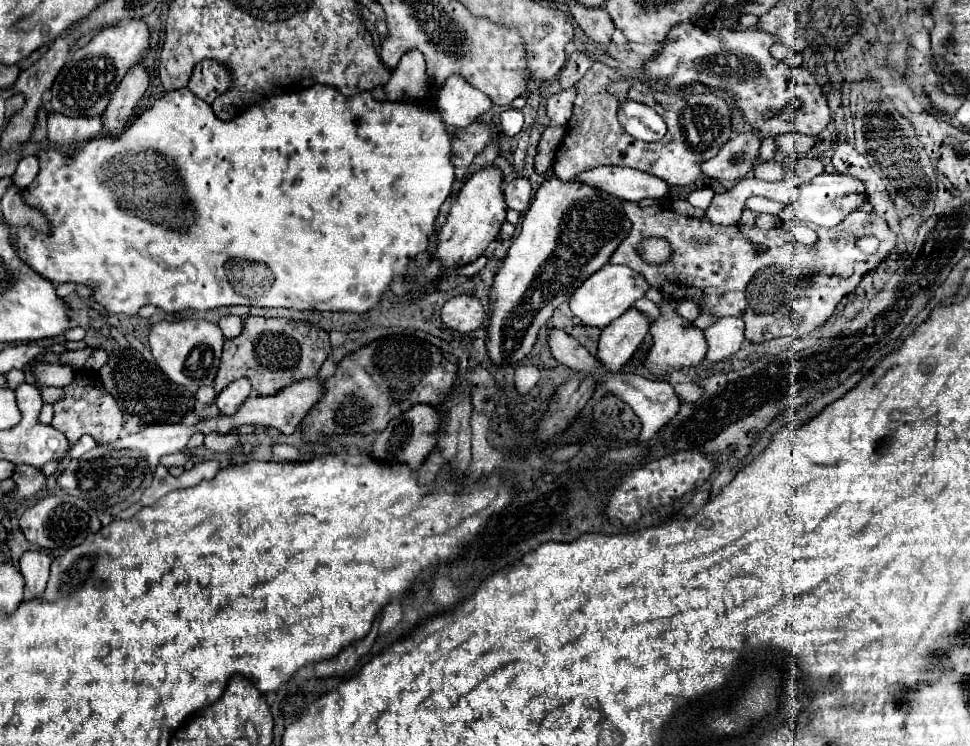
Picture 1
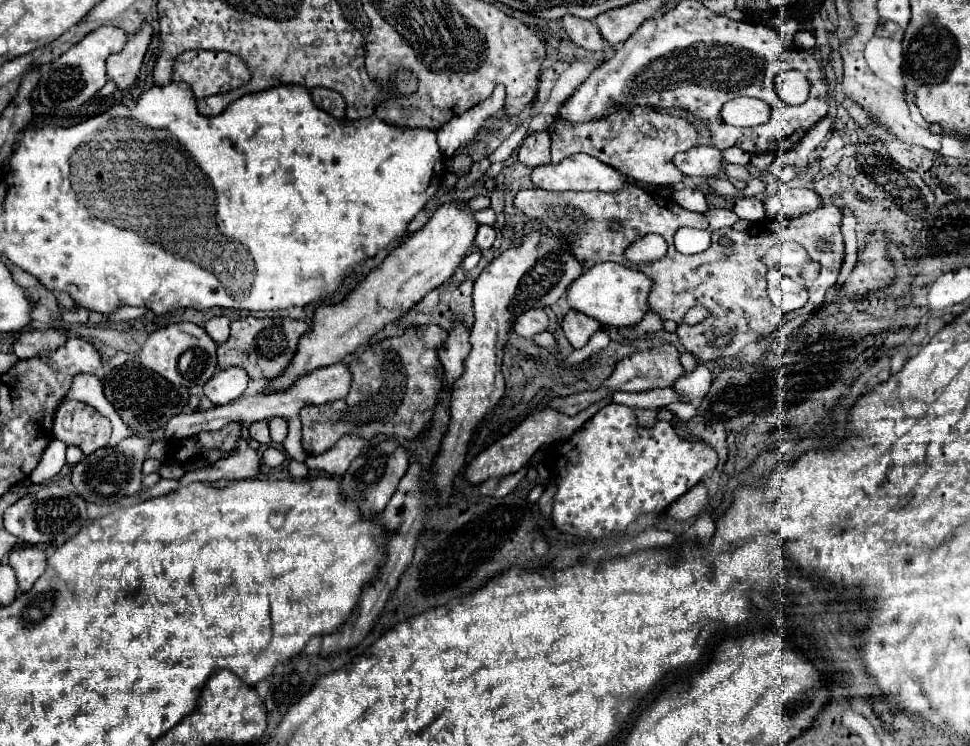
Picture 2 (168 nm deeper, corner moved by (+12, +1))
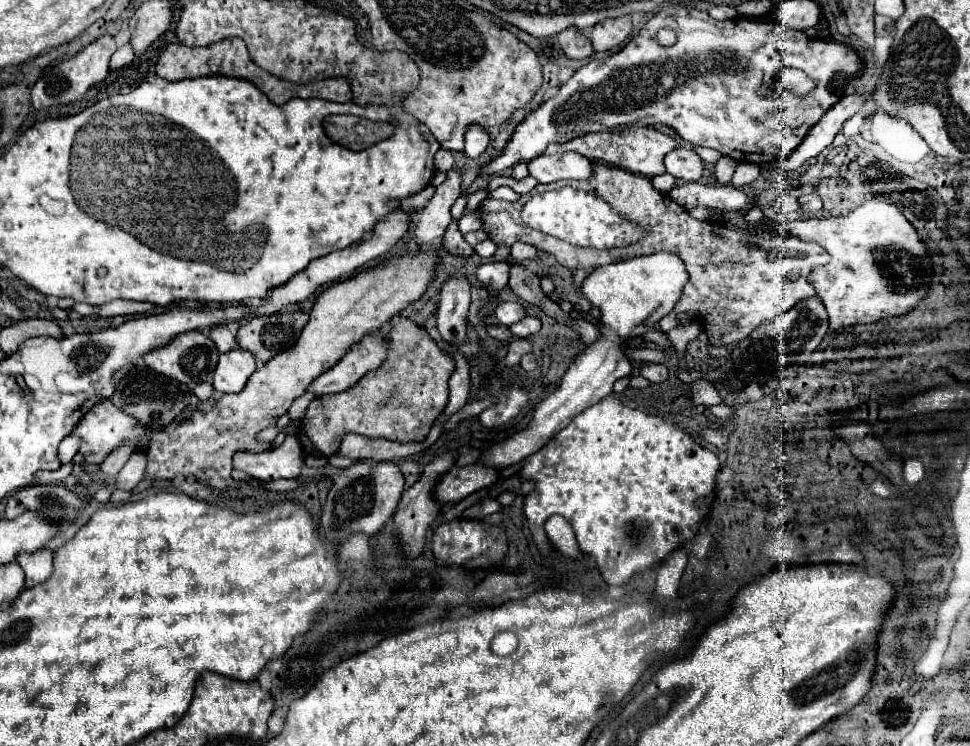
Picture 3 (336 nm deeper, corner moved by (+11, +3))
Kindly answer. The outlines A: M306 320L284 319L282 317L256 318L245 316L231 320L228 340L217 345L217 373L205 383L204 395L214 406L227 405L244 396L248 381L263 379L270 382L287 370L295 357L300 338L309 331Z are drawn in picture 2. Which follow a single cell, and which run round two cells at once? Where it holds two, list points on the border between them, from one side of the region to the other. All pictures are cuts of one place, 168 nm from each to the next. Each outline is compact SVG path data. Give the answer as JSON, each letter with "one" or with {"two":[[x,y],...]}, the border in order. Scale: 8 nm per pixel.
{"A":{"two":[[219,368],[233,365],[241,366],[247,372],[250,379]]}}

